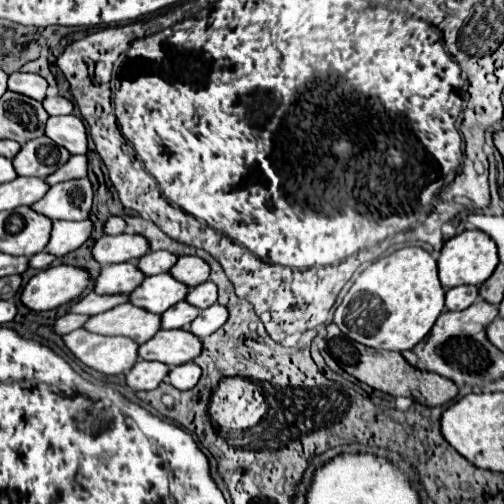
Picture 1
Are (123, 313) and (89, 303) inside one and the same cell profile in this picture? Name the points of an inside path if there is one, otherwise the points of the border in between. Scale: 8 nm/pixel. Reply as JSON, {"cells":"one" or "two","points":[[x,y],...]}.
{"cells":"two","points":[[89,317],[95,316],[96,314],[101,314],[102,312],[109,310],[110,308],[114,308],[114,306],[117,306],[118,304],[128,303]]}

